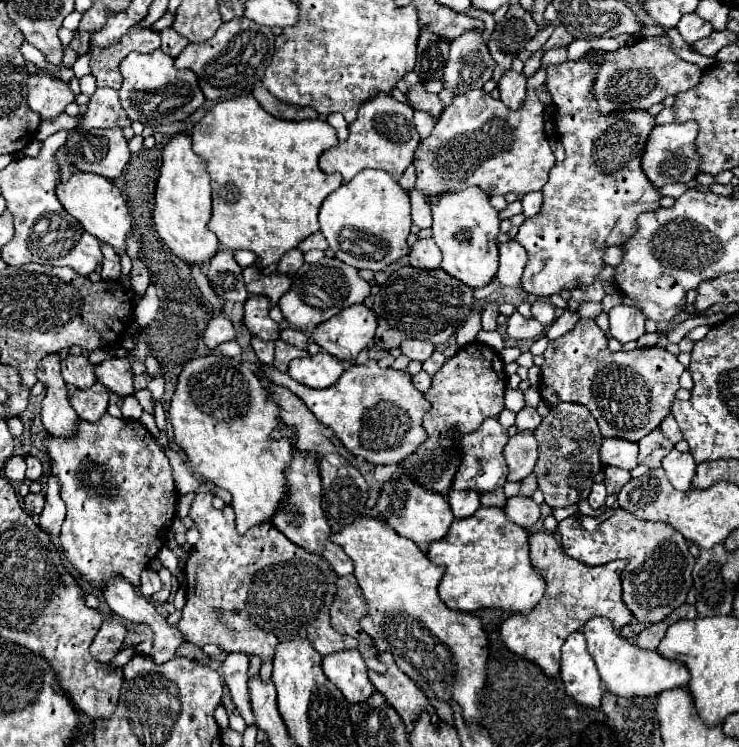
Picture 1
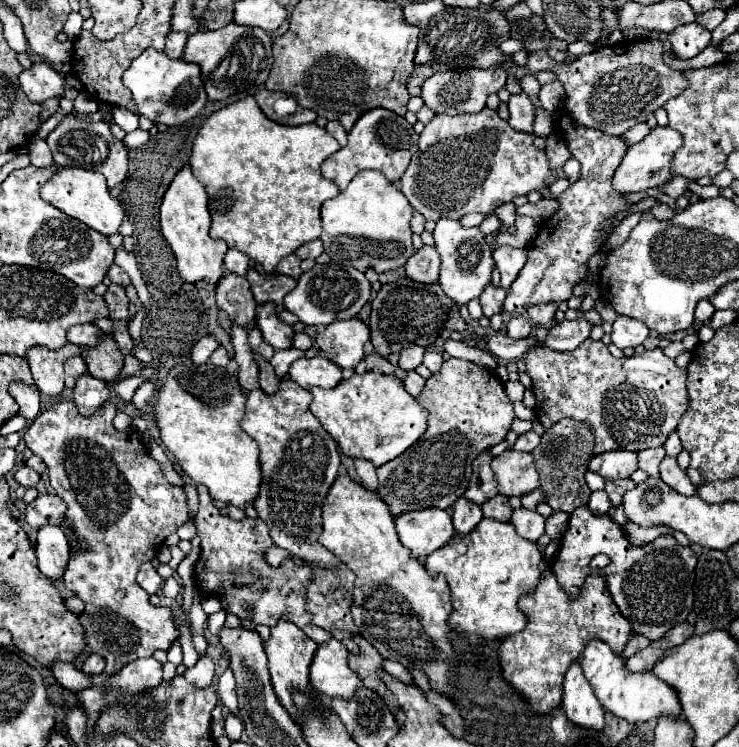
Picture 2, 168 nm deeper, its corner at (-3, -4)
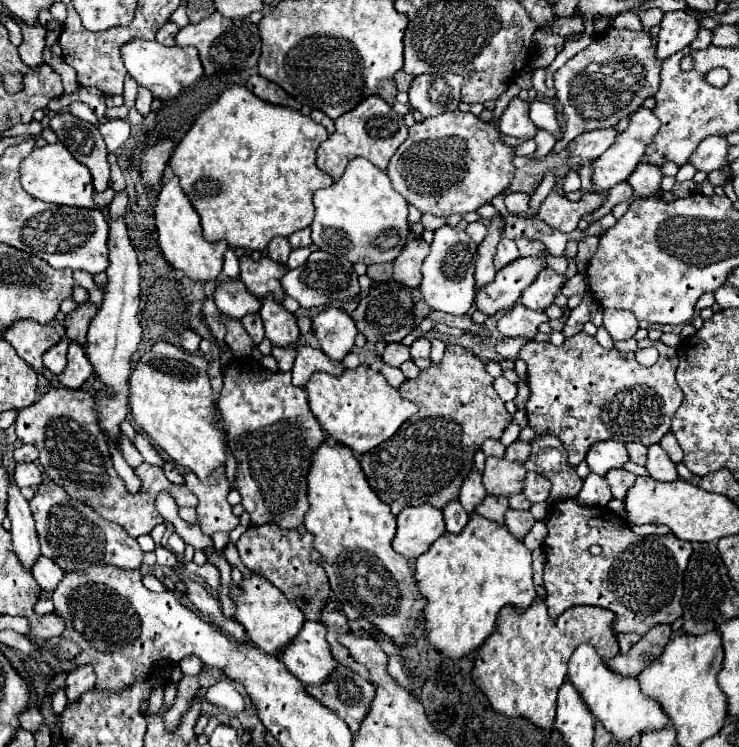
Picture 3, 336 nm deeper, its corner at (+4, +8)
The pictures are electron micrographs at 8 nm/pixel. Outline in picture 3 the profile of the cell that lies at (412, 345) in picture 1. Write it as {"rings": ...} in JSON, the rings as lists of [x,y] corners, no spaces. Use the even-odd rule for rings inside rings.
{"rings":[[[388,344],[382,354],[382,362],[388,366],[400,366],[406,360],[410,360],[410,352],[404,344]]]}

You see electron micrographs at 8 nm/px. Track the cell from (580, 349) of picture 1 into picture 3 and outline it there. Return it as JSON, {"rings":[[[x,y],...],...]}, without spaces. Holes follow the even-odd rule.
{"rings":[[[584,332],[566,338],[562,346],[554,346],[550,342],[526,342],[520,350],[520,358],[528,364],[528,388],[530,398],[526,404],[526,416],[528,426],[536,430],[536,434],[550,434],[556,436],[566,452],[568,452],[568,464],[576,468],[588,448],[594,442],[600,440],[616,440],[616,442],[640,442],[640,444],[660,444],[666,432],[670,432],[670,422],[676,414],[676,410],[682,404],[682,390],[676,386],[674,372],[678,366],[678,356],[674,348],[668,348],[660,340],[642,340],[638,342],[638,348],[654,346],[660,352],[660,358],[654,366],[644,368],[636,362],[634,352],[618,352],[616,348],[606,350],[602,348],[594,336],[588,336]]]}

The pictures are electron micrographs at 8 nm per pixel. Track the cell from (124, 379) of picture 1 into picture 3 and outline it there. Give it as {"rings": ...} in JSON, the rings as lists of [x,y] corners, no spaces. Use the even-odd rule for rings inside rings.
{"rings":[[[86,300],[84,304],[78,304],[78,308],[70,314],[66,314],[64,318],[64,326],[66,326],[66,336],[74,342],[80,342],[84,344],[86,342],[86,332],[88,332],[88,326],[90,326],[90,320],[94,318],[96,314],[96,306]]]}

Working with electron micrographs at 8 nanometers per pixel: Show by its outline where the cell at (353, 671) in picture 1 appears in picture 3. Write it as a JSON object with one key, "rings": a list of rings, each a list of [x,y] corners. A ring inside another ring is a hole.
{"rings":[[[304,620],[302,630],[278,652],[278,658],[286,670],[304,684],[324,684],[338,664],[334,656],[330,656],[326,628],[316,620]]]}

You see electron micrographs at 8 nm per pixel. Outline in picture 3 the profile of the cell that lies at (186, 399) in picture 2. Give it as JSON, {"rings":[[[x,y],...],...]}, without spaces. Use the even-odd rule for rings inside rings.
{"rings":[[[158,342],[146,352],[130,374],[130,408],[136,430],[144,432],[168,458],[192,470],[200,480],[226,462],[226,432],[212,426],[212,408],[216,396],[208,380],[208,360],[200,354],[188,354],[168,342]]]}

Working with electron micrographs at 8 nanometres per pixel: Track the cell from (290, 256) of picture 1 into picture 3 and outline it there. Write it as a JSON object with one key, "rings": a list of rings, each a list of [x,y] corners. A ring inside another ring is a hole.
{"rings":[[[276,236],[270,240],[268,244],[268,256],[280,264],[286,264],[288,260],[288,254],[292,252],[290,244],[288,244],[288,238],[282,238],[282,236]]]}

